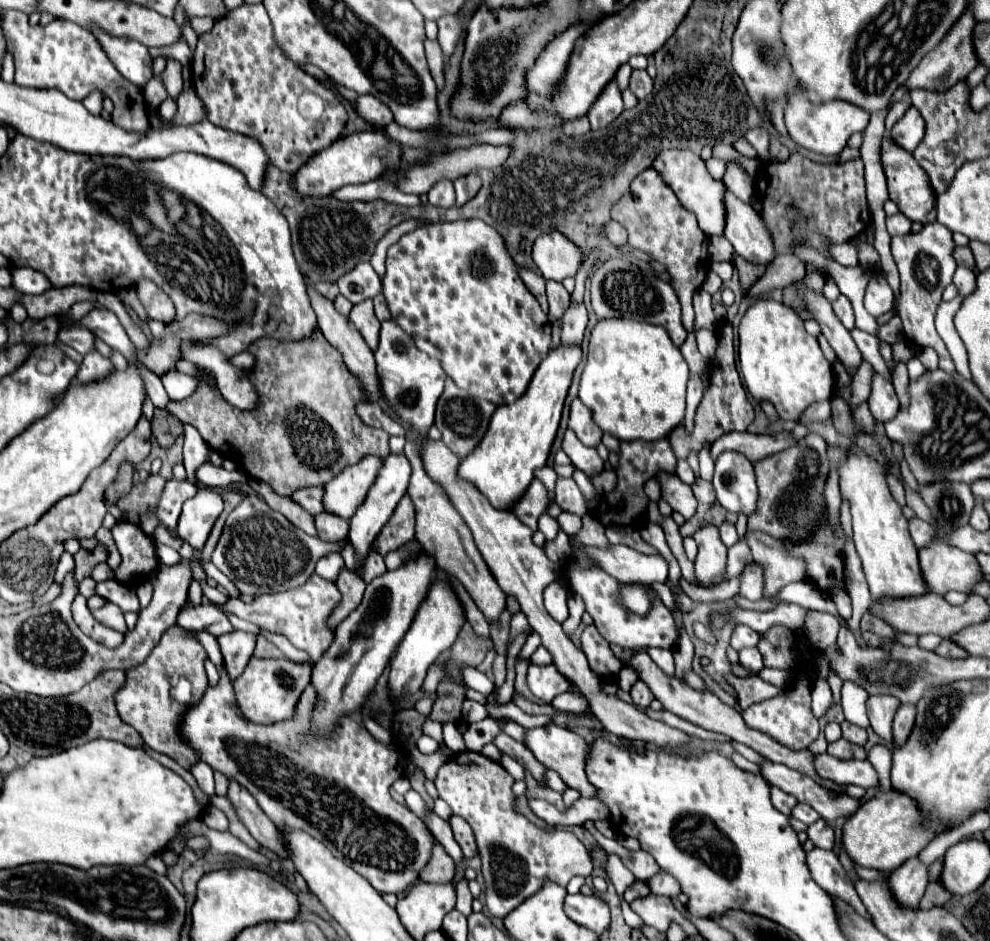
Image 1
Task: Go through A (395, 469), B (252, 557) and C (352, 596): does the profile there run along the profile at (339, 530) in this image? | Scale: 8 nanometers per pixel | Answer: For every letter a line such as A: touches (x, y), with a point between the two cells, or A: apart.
A: touches (348, 529)
B: touches (327, 541)
C: apart

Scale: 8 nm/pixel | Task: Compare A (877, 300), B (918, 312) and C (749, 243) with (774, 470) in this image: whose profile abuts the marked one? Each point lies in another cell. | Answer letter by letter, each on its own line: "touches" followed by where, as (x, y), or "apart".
A: apart
B: apart
C: apart

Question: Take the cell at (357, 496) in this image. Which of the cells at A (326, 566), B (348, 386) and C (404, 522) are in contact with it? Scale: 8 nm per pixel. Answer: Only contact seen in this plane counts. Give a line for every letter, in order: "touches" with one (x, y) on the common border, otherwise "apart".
A: apart
B: touches (351, 465)
C: apart

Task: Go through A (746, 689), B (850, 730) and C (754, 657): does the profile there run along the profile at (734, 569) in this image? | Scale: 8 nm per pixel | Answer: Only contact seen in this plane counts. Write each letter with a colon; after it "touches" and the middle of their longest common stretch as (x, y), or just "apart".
A: apart
B: apart
C: apart

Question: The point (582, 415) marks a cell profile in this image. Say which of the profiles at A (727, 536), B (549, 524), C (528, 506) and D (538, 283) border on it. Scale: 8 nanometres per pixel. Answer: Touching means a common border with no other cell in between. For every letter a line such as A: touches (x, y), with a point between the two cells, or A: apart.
A: apart
B: apart
C: apart
D: apart

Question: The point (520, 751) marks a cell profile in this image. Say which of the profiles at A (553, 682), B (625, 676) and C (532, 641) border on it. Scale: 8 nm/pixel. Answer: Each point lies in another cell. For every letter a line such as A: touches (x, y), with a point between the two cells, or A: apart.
A: apart
B: apart
C: apart

